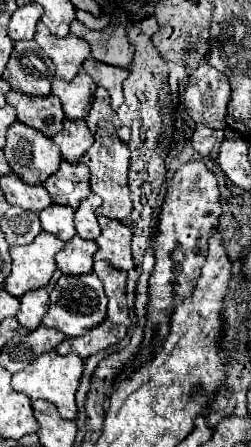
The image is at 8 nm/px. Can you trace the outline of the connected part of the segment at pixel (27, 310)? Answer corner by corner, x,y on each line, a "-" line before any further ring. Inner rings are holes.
60,273
54,275
52,283
42,287
42,289
34,289
30,293
24,293
24,297
20,297
20,311
16,313
16,319
20,321
22,327
26,327
28,331
36,329
44,317
44,313
48,311
48,293
56,281

